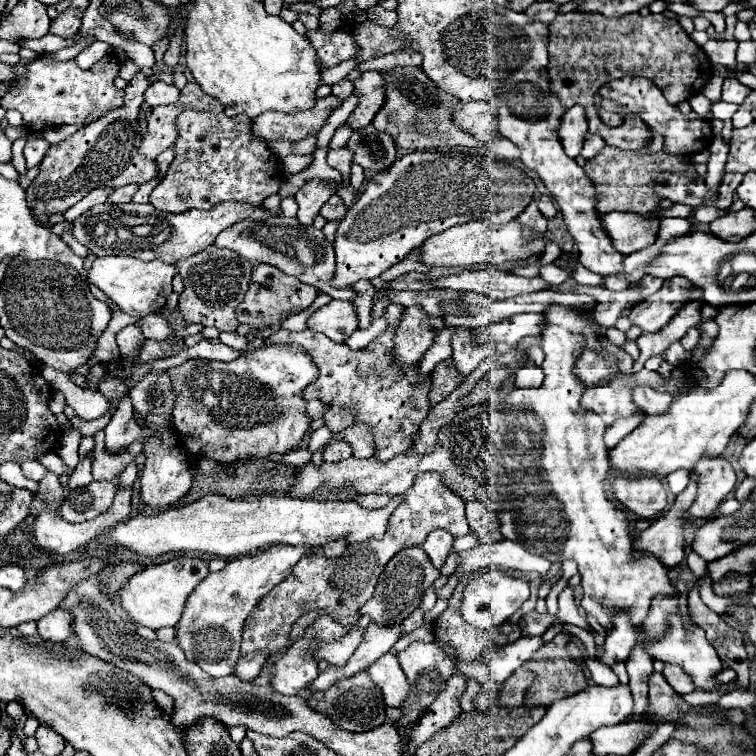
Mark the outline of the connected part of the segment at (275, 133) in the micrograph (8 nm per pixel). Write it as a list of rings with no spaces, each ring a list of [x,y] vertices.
[[[325,96],[319,98],[311,112],[295,112],[283,116],[283,112],[265,112],[259,120],[253,120],[253,132],[265,140],[289,140],[297,142],[307,136],[317,136],[329,114],[341,106],[341,98]]]

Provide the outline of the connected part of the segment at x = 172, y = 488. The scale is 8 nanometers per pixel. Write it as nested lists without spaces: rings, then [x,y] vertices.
[[[153,434],[151,438],[147,438],[145,444],[147,444],[145,448],[147,464],[141,474],[141,500],[151,508],[161,508],[161,506],[179,502],[185,494],[189,494],[191,478],[193,478],[189,466],[185,464],[183,454],[179,452],[177,446],[161,446],[159,434]]]

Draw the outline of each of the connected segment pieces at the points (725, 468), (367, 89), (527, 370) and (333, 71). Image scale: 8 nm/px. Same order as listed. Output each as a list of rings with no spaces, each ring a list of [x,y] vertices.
[[[703,456],[695,464],[693,474],[697,476],[697,498],[689,512],[695,518],[713,516],[717,506],[735,490],[735,470],[723,456]]]
[[[365,72],[357,82],[355,82],[355,92],[359,92],[359,104],[347,124],[353,130],[359,130],[367,124],[373,122],[375,114],[381,110],[383,100],[385,100],[385,80],[381,72]]]
[[[535,364],[521,366],[515,372],[515,388],[539,388],[543,384],[543,370]]]
[[[351,58],[347,61],[343,61],[333,68],[324,69],[321,73],[320,85],[333,85],[346,78],[346,76],[355,68],[358,67],[358,63],[355,59]]]

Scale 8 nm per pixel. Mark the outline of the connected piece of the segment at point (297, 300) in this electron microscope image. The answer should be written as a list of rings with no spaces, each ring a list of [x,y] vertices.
[[[259,264],[253,272],[249,290],[243,298],[243,302],[237,308],[237,320],[241,324],[249,324],[249,328],[253,332],[257,332],[259,338],[267,338],[273,332],[277,332],[281,328],[281,320],[289,314],[297,314],[305,308],[309,308],[313,304],[313,300],[317,298],[317,290],[295,280],[293,276],[287,276],[283,272],[279,272],[277,268],[271,268],[269,264]]]

